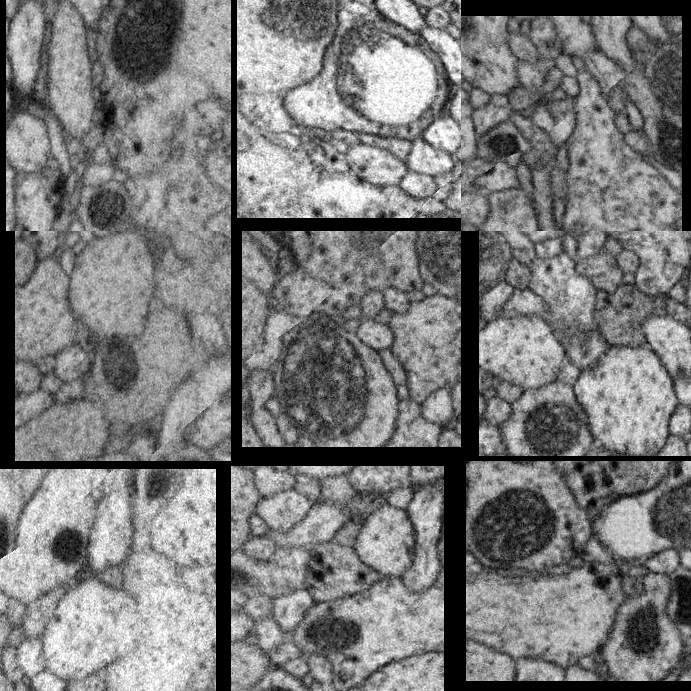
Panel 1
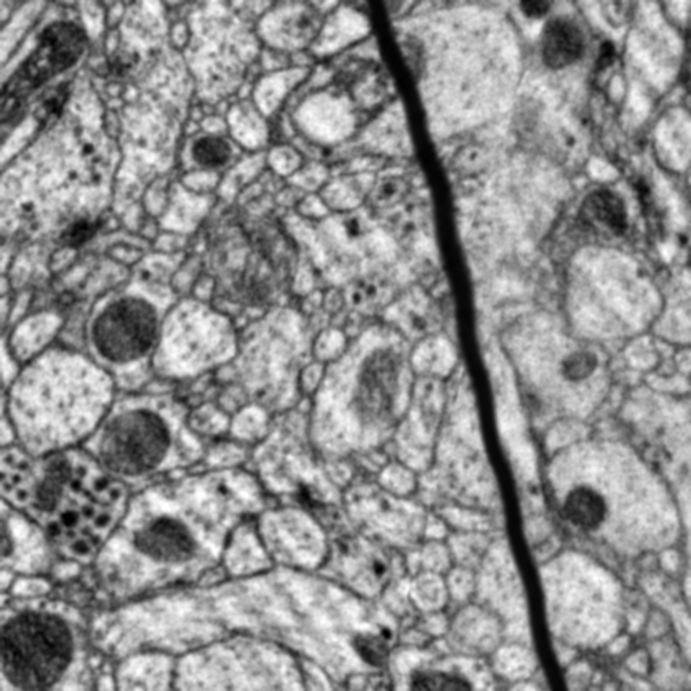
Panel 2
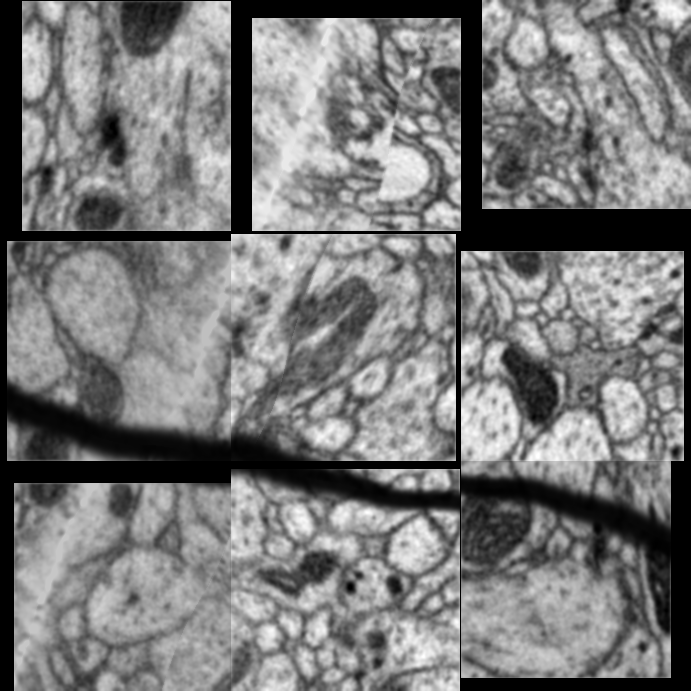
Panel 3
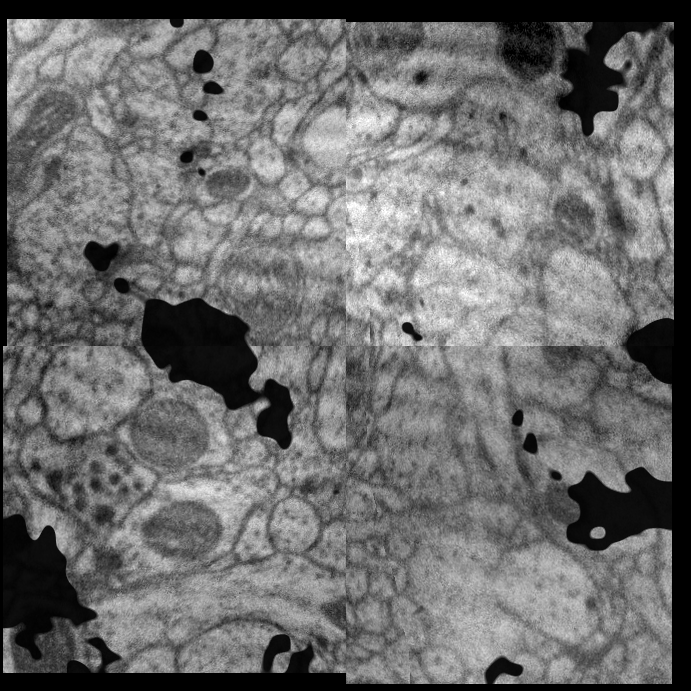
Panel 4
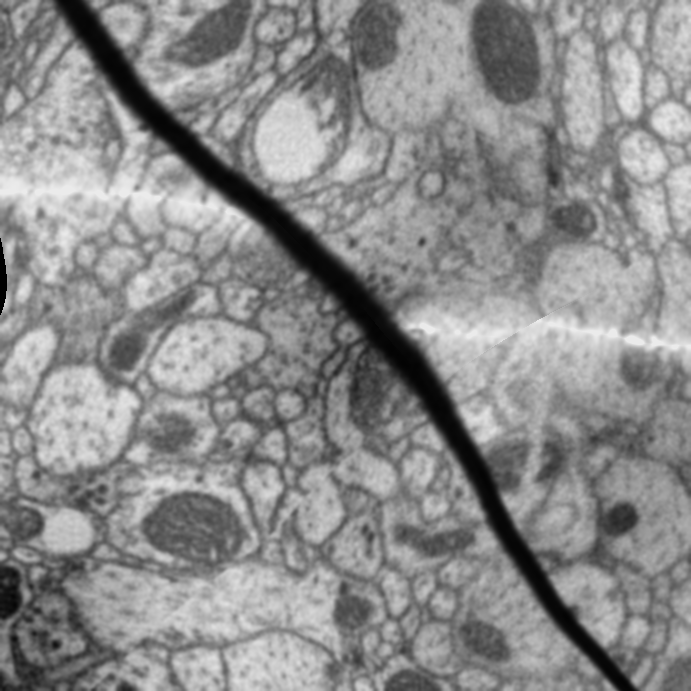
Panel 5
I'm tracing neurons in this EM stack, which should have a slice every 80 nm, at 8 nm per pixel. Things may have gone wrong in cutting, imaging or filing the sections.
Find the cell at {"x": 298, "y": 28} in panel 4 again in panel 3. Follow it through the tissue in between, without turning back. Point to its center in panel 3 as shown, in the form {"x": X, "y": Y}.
{"x": 405, "y": 39}

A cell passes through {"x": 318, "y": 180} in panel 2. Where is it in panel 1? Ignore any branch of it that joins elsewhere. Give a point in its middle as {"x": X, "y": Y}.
{"x": 423, "y": 159}

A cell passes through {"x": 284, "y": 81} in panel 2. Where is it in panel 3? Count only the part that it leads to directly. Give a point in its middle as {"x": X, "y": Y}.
{"x": 454, "y": 163}

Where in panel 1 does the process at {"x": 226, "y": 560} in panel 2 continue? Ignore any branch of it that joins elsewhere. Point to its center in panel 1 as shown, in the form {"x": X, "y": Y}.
{"x": 425, "y": 510}

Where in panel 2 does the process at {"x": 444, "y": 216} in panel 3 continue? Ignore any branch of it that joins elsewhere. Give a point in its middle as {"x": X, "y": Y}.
{"x": 283, "y": 160}

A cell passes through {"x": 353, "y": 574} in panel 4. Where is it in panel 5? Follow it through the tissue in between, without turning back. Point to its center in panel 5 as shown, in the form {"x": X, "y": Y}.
{"x": 398, "y": 597}

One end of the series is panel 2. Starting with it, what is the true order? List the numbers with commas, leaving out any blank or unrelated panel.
2, 4, 1, 5, 3

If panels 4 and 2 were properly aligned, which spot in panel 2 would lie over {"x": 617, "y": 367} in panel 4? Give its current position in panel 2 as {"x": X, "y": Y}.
{"x": 635, "y": 368}

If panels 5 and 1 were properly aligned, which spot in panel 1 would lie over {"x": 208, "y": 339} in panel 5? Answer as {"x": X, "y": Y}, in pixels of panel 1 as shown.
{"x": 516, "y": 340}

